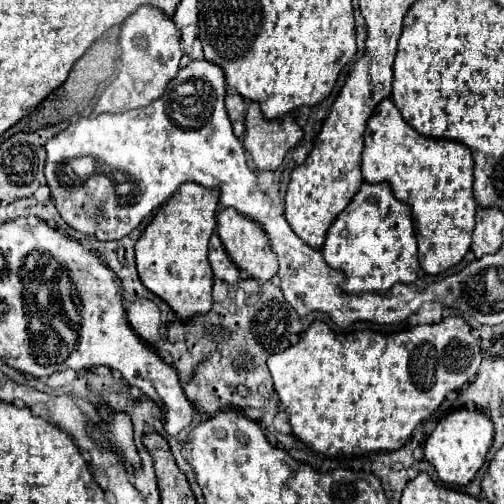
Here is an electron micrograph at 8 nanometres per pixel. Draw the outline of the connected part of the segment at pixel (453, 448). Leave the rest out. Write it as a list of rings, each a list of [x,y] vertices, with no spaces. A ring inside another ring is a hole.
[[[459,408],[451,414],[447,414],[445,418],[441,418],[437,428],[425,440],[425,444],[423,444],[425,460],[435,466],[435,470],[443,482],[465,486],[475,478],[477,470],[485,464],[491,442],[493,442],[491,420],[487,416],[483,416],[483,412],[479,412],[479,410]]]

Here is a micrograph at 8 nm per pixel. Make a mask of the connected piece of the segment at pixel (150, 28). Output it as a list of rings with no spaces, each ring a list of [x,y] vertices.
[[[155,6],[137,8],[123,24],[119,32],[119,48],[121,48],[121,66],[115,80],[105,88],[101,98],[97,100],[93,112],[127,112],[135,108],[143,108],[153,100],[161,98],[167,84],[179,72],[181,40],[175,22],[171,16],[161,12]]]

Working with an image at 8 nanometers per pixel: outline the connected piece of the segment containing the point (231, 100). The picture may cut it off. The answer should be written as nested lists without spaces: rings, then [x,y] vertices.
[[[237,92],[235,94],[229,94],[225,98],[225,106],[227,106],[227,112],[229,112],[229,118],[231,118],[231,124],[233,124],[233,132],[235,136],[243,136],[245,134],[245,112],[247,112],[247,102],[243,100],[243,96],[239,96]]]

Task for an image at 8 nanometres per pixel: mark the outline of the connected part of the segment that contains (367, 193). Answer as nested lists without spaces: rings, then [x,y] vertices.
[[[363,182],[347,208],[329,226],[321,254],[329,268],[347,274],[343,290],[351,294],[387,292],[397,282],[415,282],[419,272],[419,260],[411,222],[411,208],[395,200],[387,182]]]

